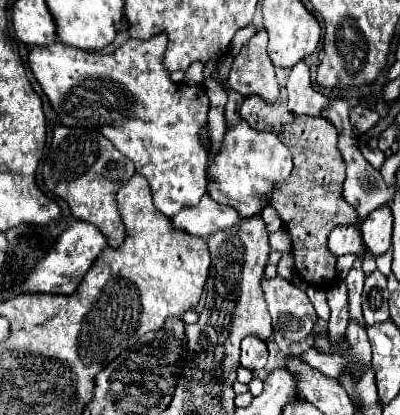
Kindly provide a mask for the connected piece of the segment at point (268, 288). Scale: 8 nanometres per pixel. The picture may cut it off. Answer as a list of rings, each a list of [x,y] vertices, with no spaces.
[[[279,275],[263,279],[261,287],[273,319],[273,337],[277,345],[283,341],[293,343],[307,339],[313,333],[317,313],[305,291]]]

